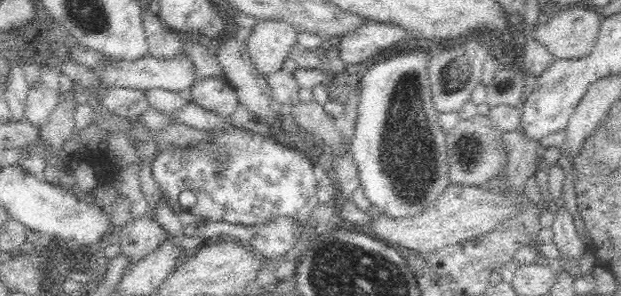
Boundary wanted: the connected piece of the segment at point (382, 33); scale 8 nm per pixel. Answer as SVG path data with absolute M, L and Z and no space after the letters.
M365 20L360 24L338 37L339 57L346 65L366 61L387 46L398 45L398 41L413 39L408 31L384 21Z

